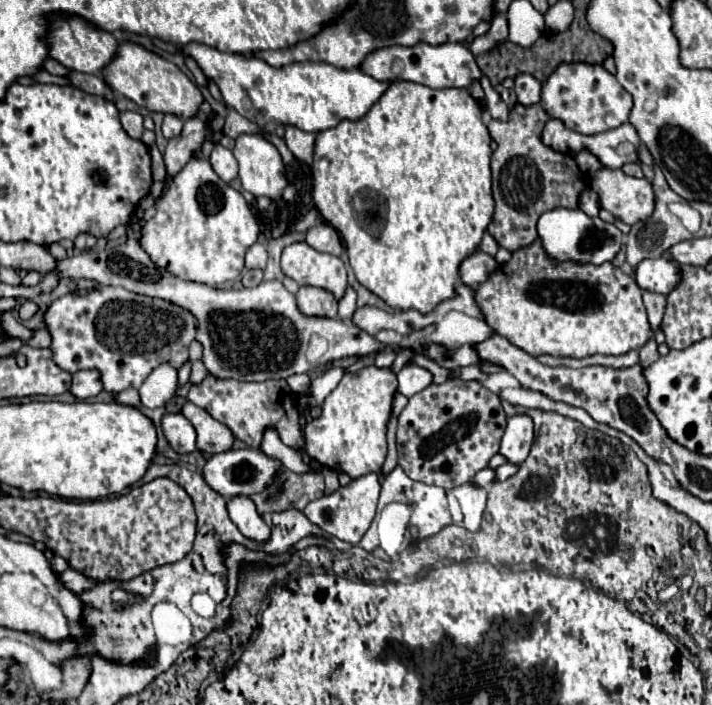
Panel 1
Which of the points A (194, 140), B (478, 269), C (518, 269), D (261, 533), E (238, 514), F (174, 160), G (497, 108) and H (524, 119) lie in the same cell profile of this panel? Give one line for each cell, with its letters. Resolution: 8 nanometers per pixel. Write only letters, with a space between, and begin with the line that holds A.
A F
B
C
D E
G
H

